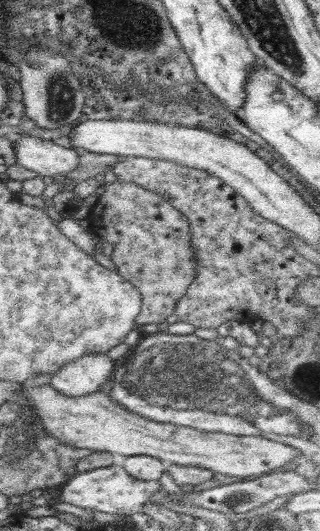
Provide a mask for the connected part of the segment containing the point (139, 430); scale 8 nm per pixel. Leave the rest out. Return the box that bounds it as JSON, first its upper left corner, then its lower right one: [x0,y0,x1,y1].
[19,382,301,480]

